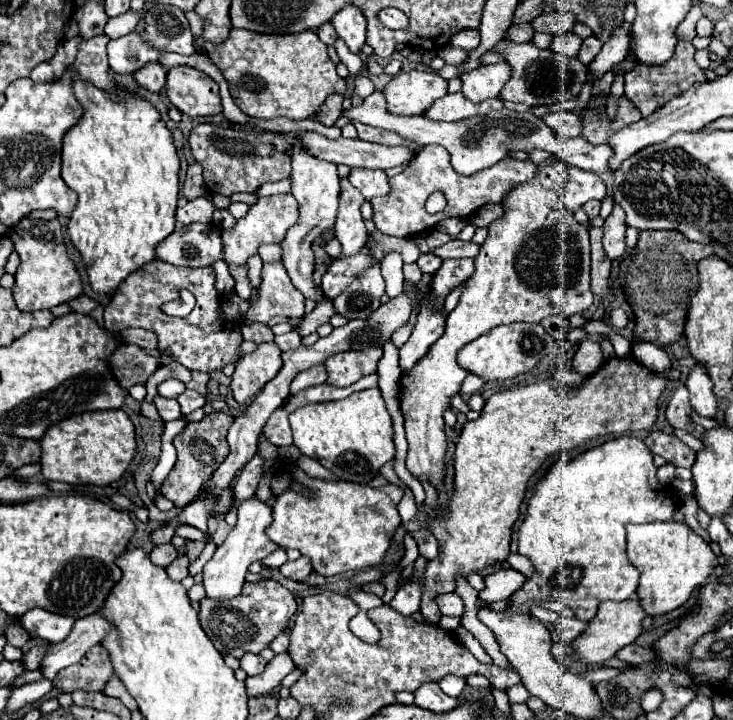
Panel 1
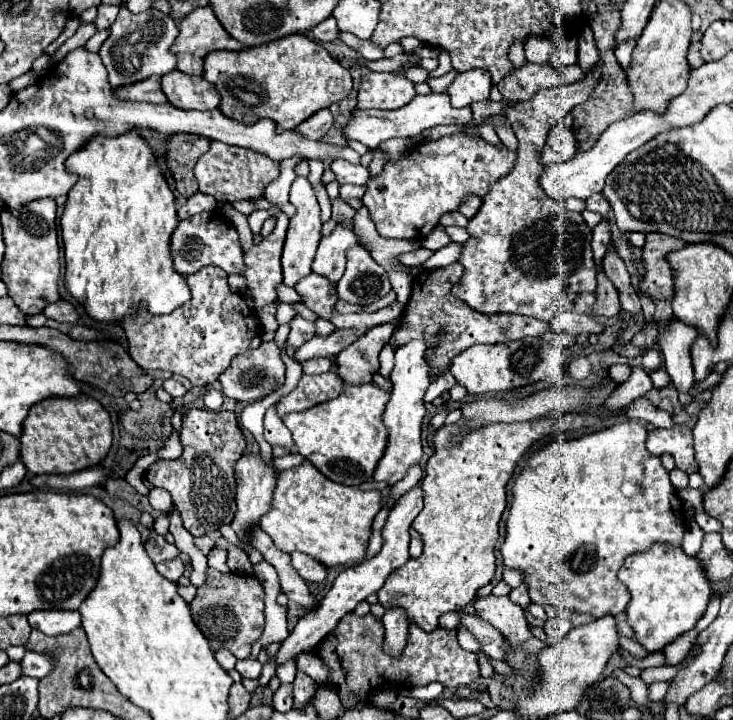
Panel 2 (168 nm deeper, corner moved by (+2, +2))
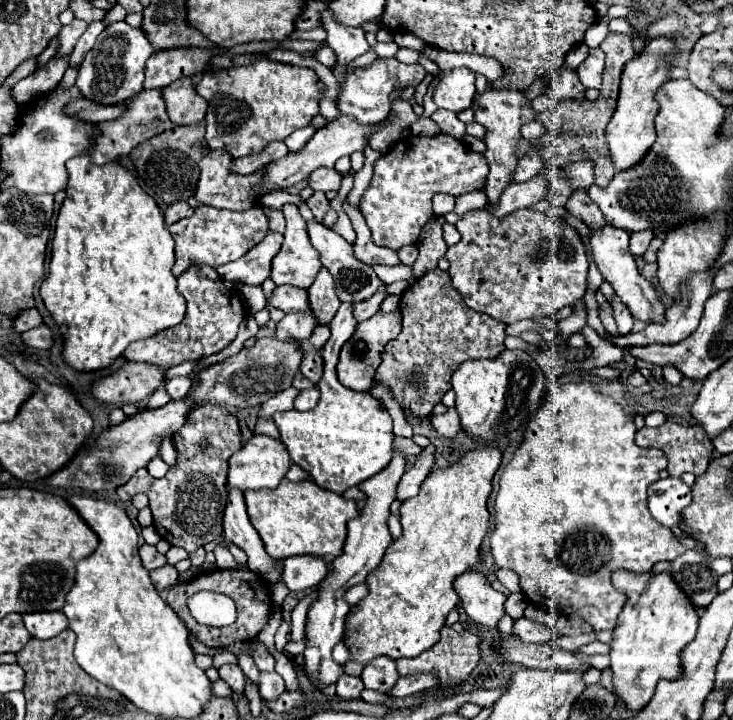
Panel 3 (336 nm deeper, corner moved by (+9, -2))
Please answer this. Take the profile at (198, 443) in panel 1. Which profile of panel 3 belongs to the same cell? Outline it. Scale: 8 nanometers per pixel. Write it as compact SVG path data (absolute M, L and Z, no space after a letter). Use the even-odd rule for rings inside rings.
M207 403L187 413L185 425L173 435L173 443L179 459L169 467L163 479L155 479L147 469L139 469L129 483L117 489L117 495L119 499L129 501L133 495L145 493L153 511L153 527L161 539L193 553L221 537L227 505L227 461L241 449L241 433L237 419L225 407Z

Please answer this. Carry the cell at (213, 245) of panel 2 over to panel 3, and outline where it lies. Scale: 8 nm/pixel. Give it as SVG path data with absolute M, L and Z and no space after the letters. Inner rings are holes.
M255 205L247 211L229 211L229 209L215 209L215 207L197 207L195 213L187 219L169 227L175 239L175 265L173 275L179 277L189 267L209 265L217 269L219 265L231 263L247 253L247 249L255 247L269 231L269 217L265 215L261 205Z

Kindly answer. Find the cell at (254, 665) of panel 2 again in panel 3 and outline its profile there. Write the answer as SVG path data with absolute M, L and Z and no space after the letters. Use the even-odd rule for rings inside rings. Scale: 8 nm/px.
M223 665L219 667L219 677L223 681L229 683L229 687L237 693L237 695L243 695L245 693L245 675L243 671L239 669L239 665Z

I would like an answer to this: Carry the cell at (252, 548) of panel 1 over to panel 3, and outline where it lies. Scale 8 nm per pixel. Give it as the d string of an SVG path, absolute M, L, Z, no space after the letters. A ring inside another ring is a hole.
M255 435L249 443L245 443L237 453L229 459L229 473L227 473L227 487L247 491L247 489L263 489L263 487L277 487L279 481L285 477L287 469L291 467L289 453L281 441L275 441L267 435Z

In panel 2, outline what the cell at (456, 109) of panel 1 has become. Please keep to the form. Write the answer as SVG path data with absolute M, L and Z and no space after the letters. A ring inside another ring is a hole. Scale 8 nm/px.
M446 93L436 95L416 95L406 107L398 109L398 111L360 111L356 109L350 117L350 121L346 123L346 127L342 129L342 135L346 141L360 141L362 145L366 145L368 149L376 149L380 143L384 143L386 139L392 137L408 137L414 139L418 137L422 131L436 127L436 125L452 125L452 123L470 123L472 119L472 111L470 107L462 107L456 109L450 105L450 97Z

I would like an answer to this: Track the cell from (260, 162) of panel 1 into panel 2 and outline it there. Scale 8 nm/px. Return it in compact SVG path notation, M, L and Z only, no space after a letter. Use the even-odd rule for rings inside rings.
M212 141L210 151L198 159L198 163L194 167L194 175L196 175L196 179L200 183L200 191L204 195L212 195L218 201L234 203L240 199L262 197L266 185L272 183L274 179L278 179L280 167L272 159L266 159L266 155L262 155L262 153L250 151L244 147L236 147L236 145L226 145L220 141Z

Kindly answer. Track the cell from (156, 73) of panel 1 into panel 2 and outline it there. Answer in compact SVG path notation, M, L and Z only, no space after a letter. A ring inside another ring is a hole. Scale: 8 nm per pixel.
M146 79L142 83L126 85L116 89L118 99L122 101L144 101L144 103L166 103L166 95L160 89L158 79Z

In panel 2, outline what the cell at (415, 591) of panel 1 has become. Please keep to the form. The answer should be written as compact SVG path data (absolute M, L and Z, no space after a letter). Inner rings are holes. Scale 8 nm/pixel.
M388 609L384 619L384 649L386 653L390 653L392 657L400 657L404 647L406 647L406 639L408 639L408 623L406 623L406 615L400 609Z

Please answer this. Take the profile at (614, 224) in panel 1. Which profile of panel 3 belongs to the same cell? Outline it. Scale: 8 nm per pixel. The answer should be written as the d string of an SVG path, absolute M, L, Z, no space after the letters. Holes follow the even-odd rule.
M617 295L613 297L613 313L615 313L619 333L627 335L631 331L631 327L633 327L633 317L631 317L631 313L627 311L627 307L621 303L621 299Z

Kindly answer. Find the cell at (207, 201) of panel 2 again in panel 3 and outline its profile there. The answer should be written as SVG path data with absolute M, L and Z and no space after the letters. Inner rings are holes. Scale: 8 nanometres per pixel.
M179 201L179 203L173 203L173 205L167 207L167 211L165 211L165 223L173 225L179 219L191 217L191 215L193 215L193 207L189 203L185 203L185 201Z

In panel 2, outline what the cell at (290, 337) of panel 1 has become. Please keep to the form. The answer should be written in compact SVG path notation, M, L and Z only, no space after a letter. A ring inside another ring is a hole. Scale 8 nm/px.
M294 315L290 321L290 333L288 333L288 345L300 347L302 343L310 341L314 337L314 323L306 321L300 315Z

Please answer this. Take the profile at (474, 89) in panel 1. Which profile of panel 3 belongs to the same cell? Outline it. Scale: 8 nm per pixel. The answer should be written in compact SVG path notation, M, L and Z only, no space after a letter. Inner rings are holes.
M459 67L443 75L433 93L433 99L441 109L453 113L469 109L475 99L475 73L467 67Z

